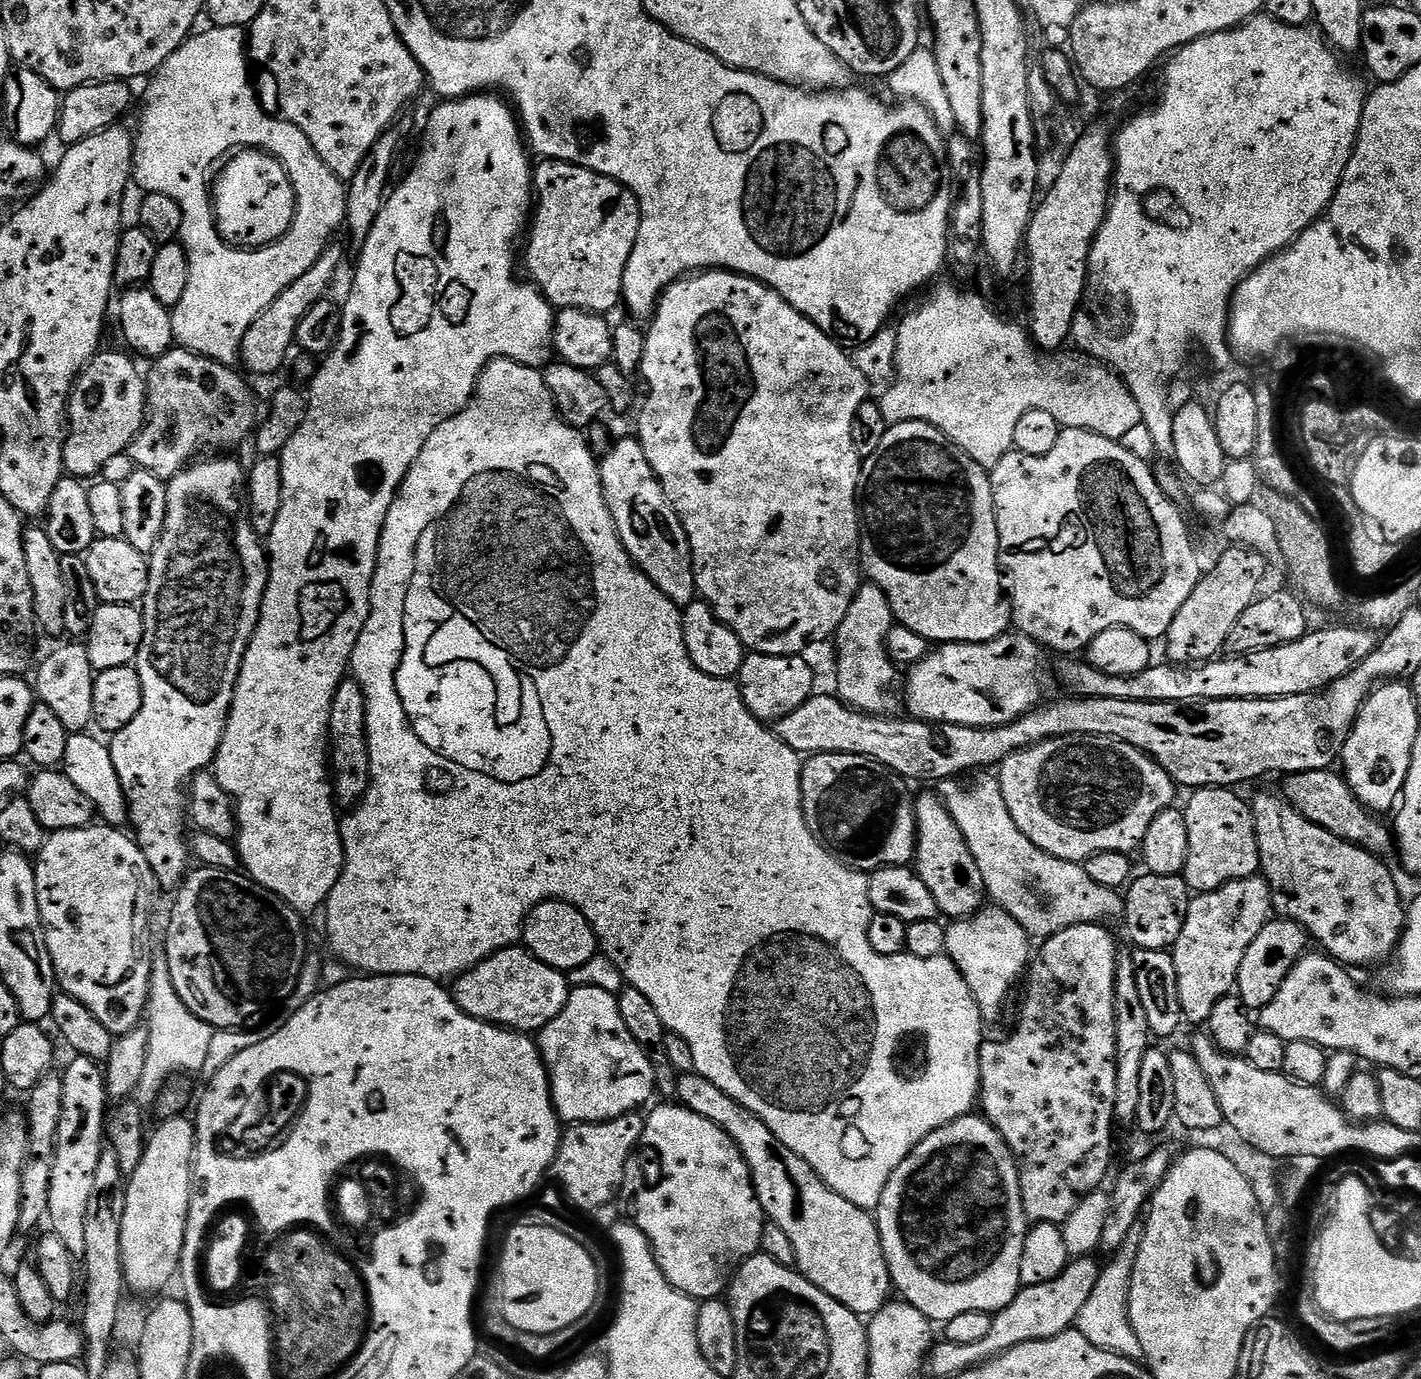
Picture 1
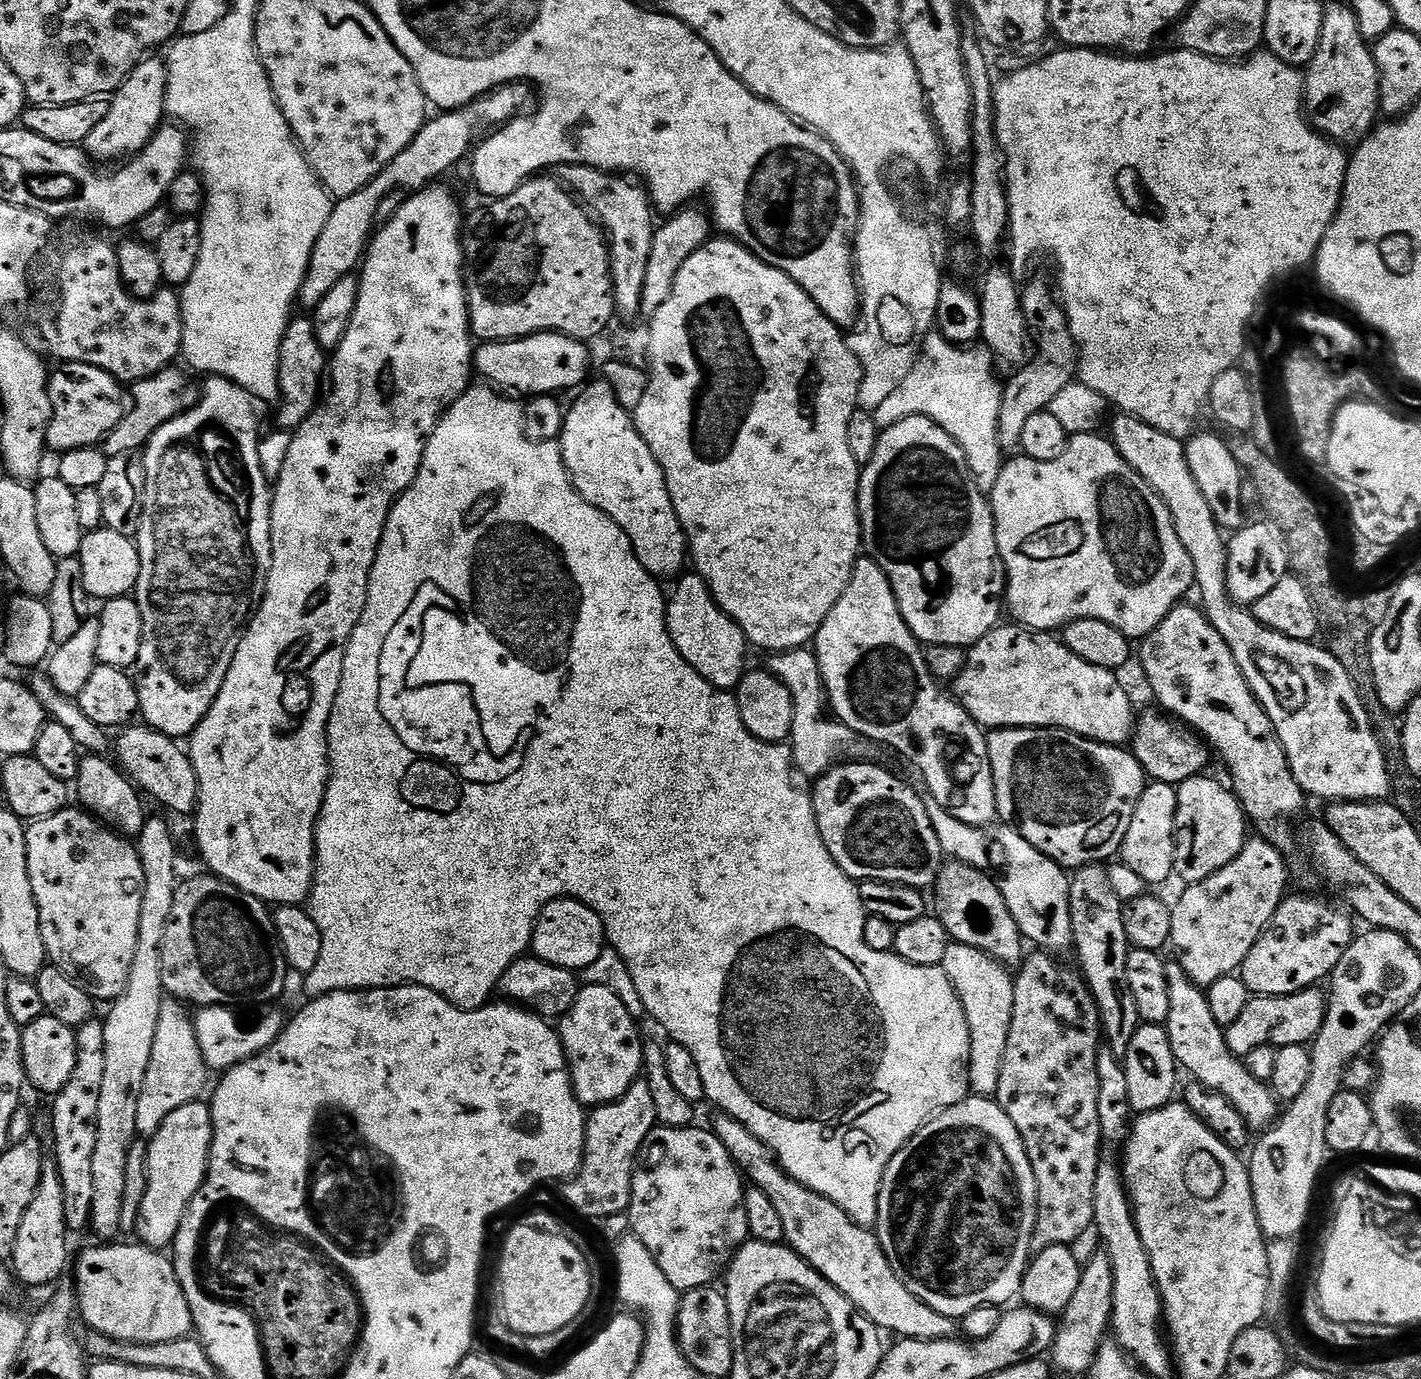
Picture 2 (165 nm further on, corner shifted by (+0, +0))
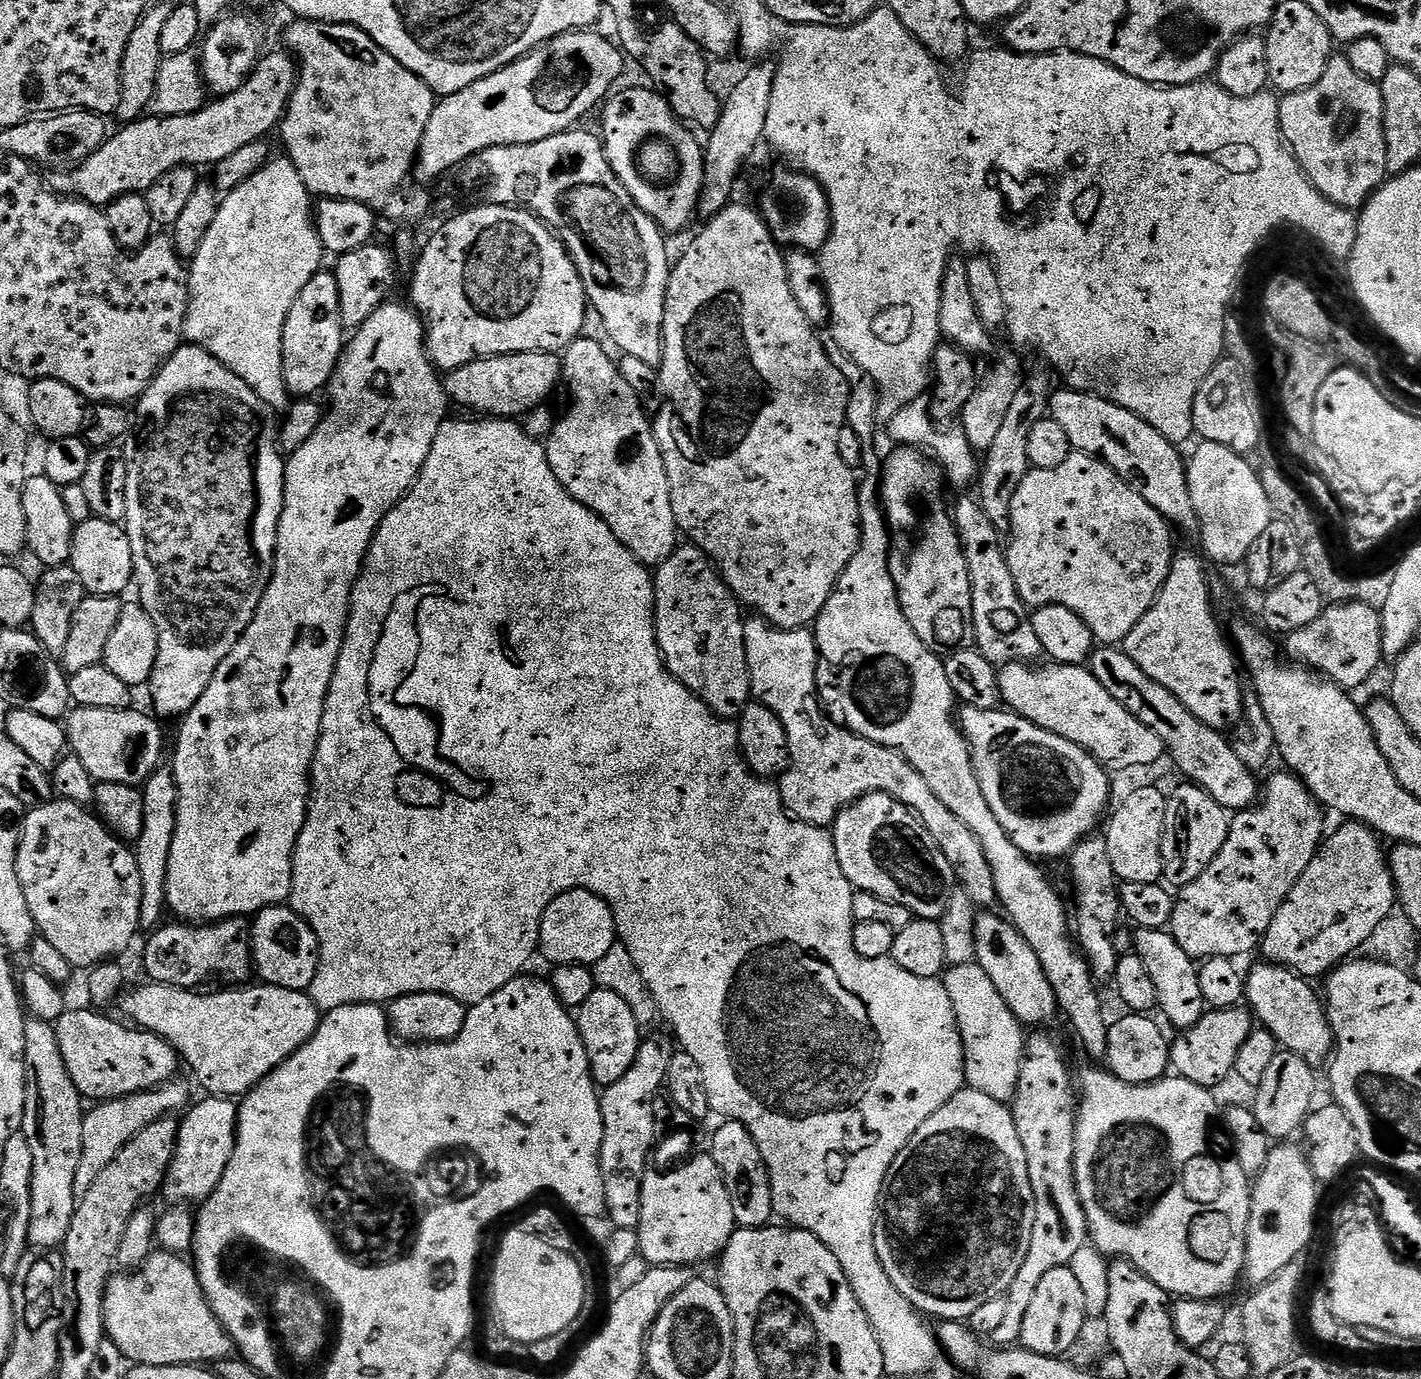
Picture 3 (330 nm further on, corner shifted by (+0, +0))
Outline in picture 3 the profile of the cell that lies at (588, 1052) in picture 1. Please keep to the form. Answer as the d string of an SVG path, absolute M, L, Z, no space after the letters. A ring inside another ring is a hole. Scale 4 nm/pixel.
M597 987L594 994L590 994L590 998L586 998L586 1002L582 1002L578 1009L576 1025L586 1046L592 1079L597 1085L607 1086L618 1082L618 1078L622 1078L622 1074L626 1074L626 1070L634 1066L640 1049L642 1028L634 1020L633 1011L625 998L620 998L608 989Z

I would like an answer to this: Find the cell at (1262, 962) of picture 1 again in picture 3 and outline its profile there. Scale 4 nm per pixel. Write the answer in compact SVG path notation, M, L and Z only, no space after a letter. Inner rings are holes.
M1344 822L1331 836L1332 833L1321 843L1316 857L1312 859L1310 866L1306 866L1294 890L1290 890L1278 914L1274 914L1274 922L1270 922L1262 941L1265 961L1289 968L1305 978L1327 977L1333 968L1339 968L1349 957L1359 953L1356 951L1369 943L1378 924L1398 904L1396 879L1392 876L1391 865L1388 864L1386 848L1380 845L1381 837L1368 825L1359 822Z

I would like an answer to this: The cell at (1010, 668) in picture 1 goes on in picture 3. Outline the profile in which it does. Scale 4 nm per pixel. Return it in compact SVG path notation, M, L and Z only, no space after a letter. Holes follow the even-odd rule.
M1025 662L1022 664L1005 664L999 669L998 686L1000 687L1000 699L1011 711L1016 712L1022 718L1026 718L1034 726L1050 730L1054 734L1058 734L1062 738L1082 746L1082 750L1086 750L1095 760L1100 761L1101 764L1112 770L1115 770L1115 768L1148 768L1151 764L1158 763L1160 759L1165 759L1166 753L1162 738L1158 738L1158 734L1154 734L1154 730L1150 730L1150 726L1142 726L1142 722L1138 722L1138 718L1134 718L1134 714L1130 714L1130 710L1126 710L1126 706L1122 706L1122 702L1118 702L1118 698L1112 697L1110 690L1106 690L1106 686L1102 686L1102 682L1098 682L1098 678L1094 678L1091 667L1079 664L1058 664L1055 662L1048 662L1045 665L1045 668L1036 668L1040 666L1033 666L1031 663Z

